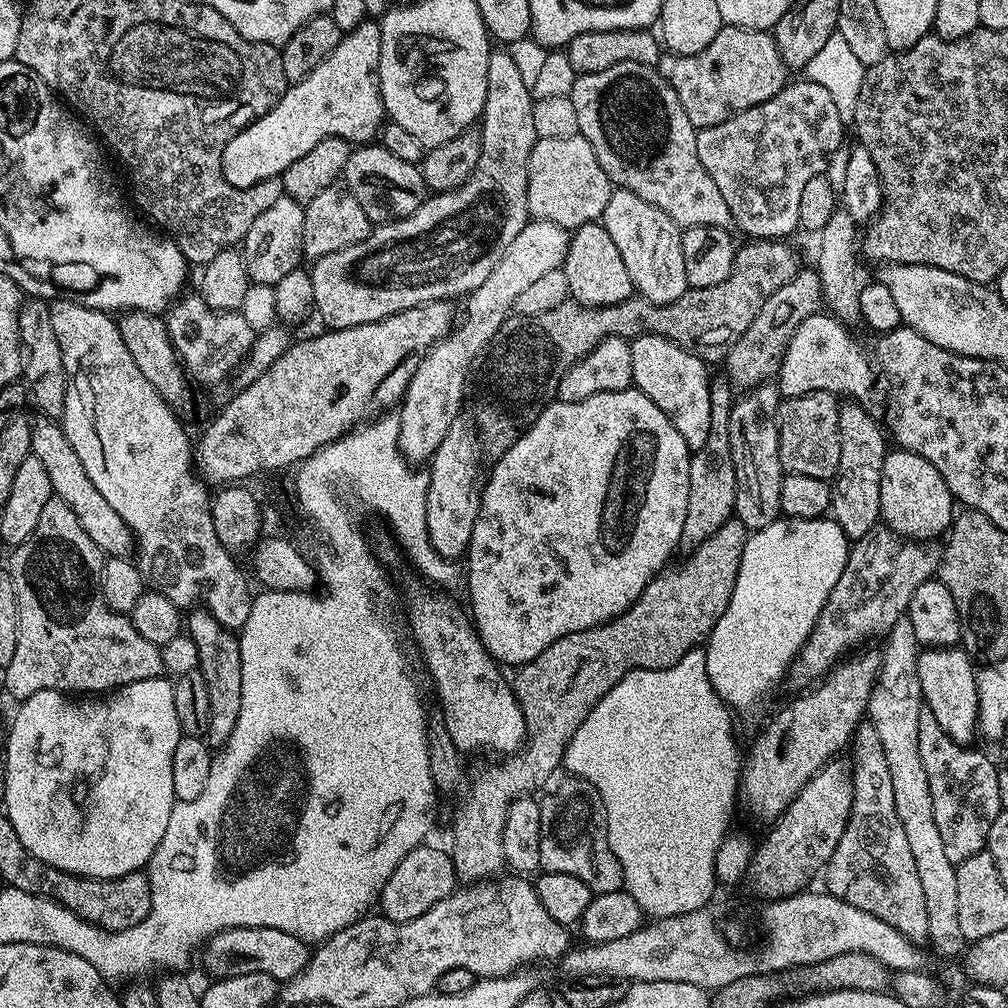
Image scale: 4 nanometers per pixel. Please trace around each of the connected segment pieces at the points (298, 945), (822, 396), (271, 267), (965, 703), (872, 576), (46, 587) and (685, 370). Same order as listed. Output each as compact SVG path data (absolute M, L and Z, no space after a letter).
M228 928L209 936L203 945L204 968L212 978L238 974L270 974L278 982L294 979L308 965L310 948L294 934L273 928Z
M811 391L808 395L785 397L776 412L779 426L779 460L786 474L805 474L814 478L833 479L841 458L841 438L838 434L838 410L840 402L836 394L828 391Z
M283 196L273 202L265 212L254 221L254 226L242 241L242 251L248 279L253 284L269 284L275 286L280 279L291 271L299 269L305 259L302 230L306 230L304 205L294 198Z
M953 646L951 648L924 648L918 658L918 682L922 686L924 707L930 710L930 714L934 714L934 718L938 718L938 726L942 726L942 730L946 730L946 734L950 734L950 738L954 738L954 742L959 744L971 745L973 743L972 732L974 736L978 728L976 723L978 718L977 671L977 665L972 657L960 646Z
M886 526L866 530L866 534L862 534L862 538L858 538L849 547L848 561L842 570L842 578L838 578L834 590L830 590L830 598L826 598L826 606L822 606L822 614L818 614L810 638L802 646L800 655L793 662L790 669L791 679L819 681L849 653L867 645L864 644L867 640L872 640L875 636L887 637L888 631L907 613L914 590L918 590L922 582L933 579L939 573L941 551L939 543L905 540L903 536L898 535L897 532L891 532Z
M53 498L42 509L42 518L34 526L34 534L26 542L11 549L12 557L6 571L14 578L18 590L18 642L14 658L3 665L4 688L16 702L27 700L30 694L62 692L65 694L107 694L130 682L154 680L165 675L161 645L148 642L134 630L125 613L114 612L104 601L100 575L106 556L82 530L82 522L74 518L74 510L66 502Z
M639 336L637 340L631 341L631 346L630 366L632 367L633 385L639 388L642 394L646 394L650 398L650 402L654 402L654 406L658 406L658 410L662 410L662 414L666 414L666 418L670 418L670 426L674 426L674 430L678 430L678 434L682 434L682 442L686 442L686 446L690 450L701 448L706 442L706 438L710 438L709 365L693 352L687 352L682 346L661 336Z

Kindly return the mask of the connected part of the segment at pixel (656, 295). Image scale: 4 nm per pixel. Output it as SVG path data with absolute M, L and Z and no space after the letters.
M616 188L606 202L602 217L606 234L610 234L626 270L630 274L633 289L655 304L669 304L688 291L686 262L682 262L682 229L658 206L650 206L646 198L638 198L625 188Z

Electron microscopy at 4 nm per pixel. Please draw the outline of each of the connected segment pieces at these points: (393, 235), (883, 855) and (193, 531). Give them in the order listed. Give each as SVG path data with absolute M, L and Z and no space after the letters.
M496 46L488 53L488 65L486 66L486 102L484 103L484 115L478 121L480 137L482 138L482 154L478 154L478 166L474 166L474 170L470 174L470 178L466 178L466 182L462 182L462 186L452 188L448 192L437 192L429 195L422 206L418 206L418 210L412 216L401 216L399 218L389 219L389 224L373 227L372 233L362 242L358 242L354 246L346 246L342 250L334 250L334 254L326 254L322 258L318 258L311 265L310 275L313 282L313 302L315 315L318 314L325 320L329 329L349 328L350 326L362 326L370 322L378 322L387 316L398 314L402 310L410 310L419 304L425 304L431 300L452 300L456 296L463 297L465 294L473 292L478 286L482 286L482 282L486 282L486 278L490 278L490 270L494 270L494 266L498 262L498 258L502 258L502 250L506 250L506 246L510 246L510 242L514 242L514 237L518 235L518 230L522 230L522 226L527 224L530 217L528 215L528 203L526 202L526 186L528 185L528 163L530 162L530 154L534 150L538 139L534 130L534 97L529 81L524 80L524 72L520 69L520 64L511 56L509 49L504 46Z
M864 722L857 727L856 735L850 741L851 752L854 802L850 818L846 822L846 830L842 830L838 850L834 850L826 865L827 891L850 902L850 906L858 906L858 910L866 910L866 914L874 914L874 918L882 918L882 922L890 922L890 926L906 934L906 938L917 942L927 941L926 897L922 895L922 882L918 882L918 870L914 870L914 858L910 858L910 842L906 842L906 830L902 830L902 822L898 822L898 810L894 806L894 790L890 786L890 766L886 766L886 758L882 754L882 742L872 723Z
M56 298L50 304L50 323L54 325L54 334L58 334L58 346L62 346L62 366L66 366L66 378L68 379L66 406L62 417L64 433L70 446L74 446L74 454L78 454L79 460L82 461L82 466L86 469L90 482L94 482L94 486L98 486L102 498L106 498L106 502L110 502L110 506L114 506L114 510L122 517L122 522L126 522L126 526L132 532L132 537L135 540L134 556L138 561L140 575L144 577L145 585L151 591L160 592L166 598L170 598L181 610L188 610L201 604L214 614L214 618L218 618L218 622L222 622L224 628L233 630L243 628L246 618L250 618L250 606L254 599L254 592L248 589L248 580L244 577L243 570L236 565L237 557L233 553L227 552L222 546L222 542L218 542L218 535L214 532L214 522L211 518L212 501L210 492L208 494L210 488L194 467L194 444L191 439L188 441L188 432L180 425L180 420L176 417L179 415L161 398L158 390L154 390L154 386L150 386L150 382L146 382L142 370L138 370L134 358L130 358L130 350L126 350L126 342L122 340L119 323L109 313L87 308L73 300Z

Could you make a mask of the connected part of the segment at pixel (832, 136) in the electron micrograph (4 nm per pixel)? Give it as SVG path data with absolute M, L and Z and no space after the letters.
M800 78L800 81L789 82L784 85L782 91L774 94L774 98L770 98L766 102L762 102L758 106L748 108L745 112L738 112L729 116L726 122L715 124L709 128L699 129L696 133L696 141L698 142L698 158L702 158L702 166L706 166L706 174L710 174L710 178L714 178L714 183L718 186L718 191L722 194L722 198L726 198L726 206L730 206L730 214L732 215L735 227L741 228L745 232L745 237L759 238L762 240L775 240L777 238L788 238L792 231L800 228L800 219L798 218L798 206L802 198L802 189L806 187L806 182L810 182L810 178L821 175L827 169L828 161L832 156L841 151L844 140L844 130L846 124L838 116L838 107L835 106L831 94L825 87L816 85L815 82L807 78Z

